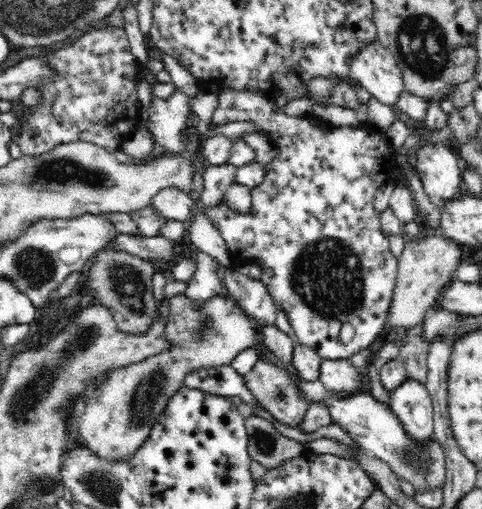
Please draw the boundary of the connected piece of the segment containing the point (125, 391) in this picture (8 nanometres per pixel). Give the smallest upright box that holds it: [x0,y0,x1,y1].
[70,294,258,461]

